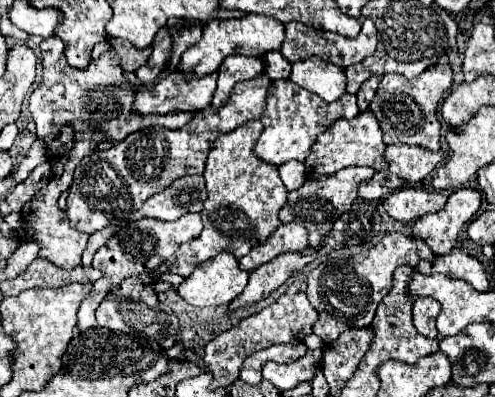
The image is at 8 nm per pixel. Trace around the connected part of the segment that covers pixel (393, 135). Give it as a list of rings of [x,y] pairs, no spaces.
[[[448,64],[430,66],[426,72],[422,72],[422,76],[416,76],[414,80],[406,80],[398,74],[382,76],[376,98],[370,102],[370,112],[380,122],[386,144],[420,144],[432,152],[440,150],[440,122],[436,116],[436,106],[444,92],[452,88],[452,80],[454,74]]]

